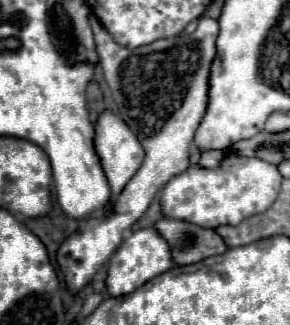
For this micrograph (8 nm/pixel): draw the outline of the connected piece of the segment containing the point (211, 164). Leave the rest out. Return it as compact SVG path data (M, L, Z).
M210 149L210 151L202 151L200 153L200 165L202 167L208 167L208 169L214 169L214 167L218 167L220 165L220 161L222 161L222 157L224 157L224 153L226 151L218 151L218 149Z

